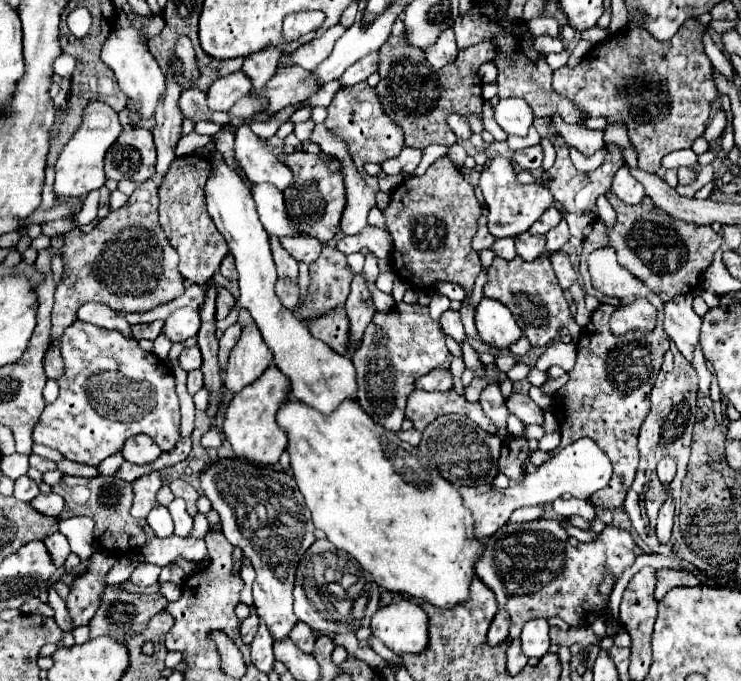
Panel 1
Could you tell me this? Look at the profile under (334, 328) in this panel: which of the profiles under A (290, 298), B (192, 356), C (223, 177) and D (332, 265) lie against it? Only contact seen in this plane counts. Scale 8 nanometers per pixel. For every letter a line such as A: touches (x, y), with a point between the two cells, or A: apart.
A: apart
B: apart
C: touches (322, 341)
D: touches (325, 314)

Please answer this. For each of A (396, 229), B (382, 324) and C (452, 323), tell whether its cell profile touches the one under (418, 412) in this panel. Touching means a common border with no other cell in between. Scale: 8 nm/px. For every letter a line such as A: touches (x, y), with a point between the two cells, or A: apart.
A: apart
B: touches (406, 402)
C: apart

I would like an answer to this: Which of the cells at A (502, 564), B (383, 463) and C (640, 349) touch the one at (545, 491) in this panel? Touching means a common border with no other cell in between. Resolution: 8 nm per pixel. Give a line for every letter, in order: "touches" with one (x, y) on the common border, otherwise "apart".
A: touches (494, 532)
B: touches (471, 515)
C: touches (602, 451)

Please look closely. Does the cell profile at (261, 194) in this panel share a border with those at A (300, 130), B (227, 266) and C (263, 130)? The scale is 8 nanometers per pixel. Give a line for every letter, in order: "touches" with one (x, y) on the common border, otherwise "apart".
A: apart
B: apart
C: apart

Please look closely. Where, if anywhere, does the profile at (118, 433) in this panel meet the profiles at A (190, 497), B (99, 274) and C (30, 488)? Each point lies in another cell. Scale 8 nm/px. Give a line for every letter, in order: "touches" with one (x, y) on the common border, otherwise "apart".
A: apart
B: touches (67, 327)
C: apart

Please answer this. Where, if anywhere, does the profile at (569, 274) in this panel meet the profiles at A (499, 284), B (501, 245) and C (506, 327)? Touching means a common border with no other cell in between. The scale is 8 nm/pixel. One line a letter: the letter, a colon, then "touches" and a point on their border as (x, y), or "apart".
A: touches (554, 272)
B: apart
C: apart

